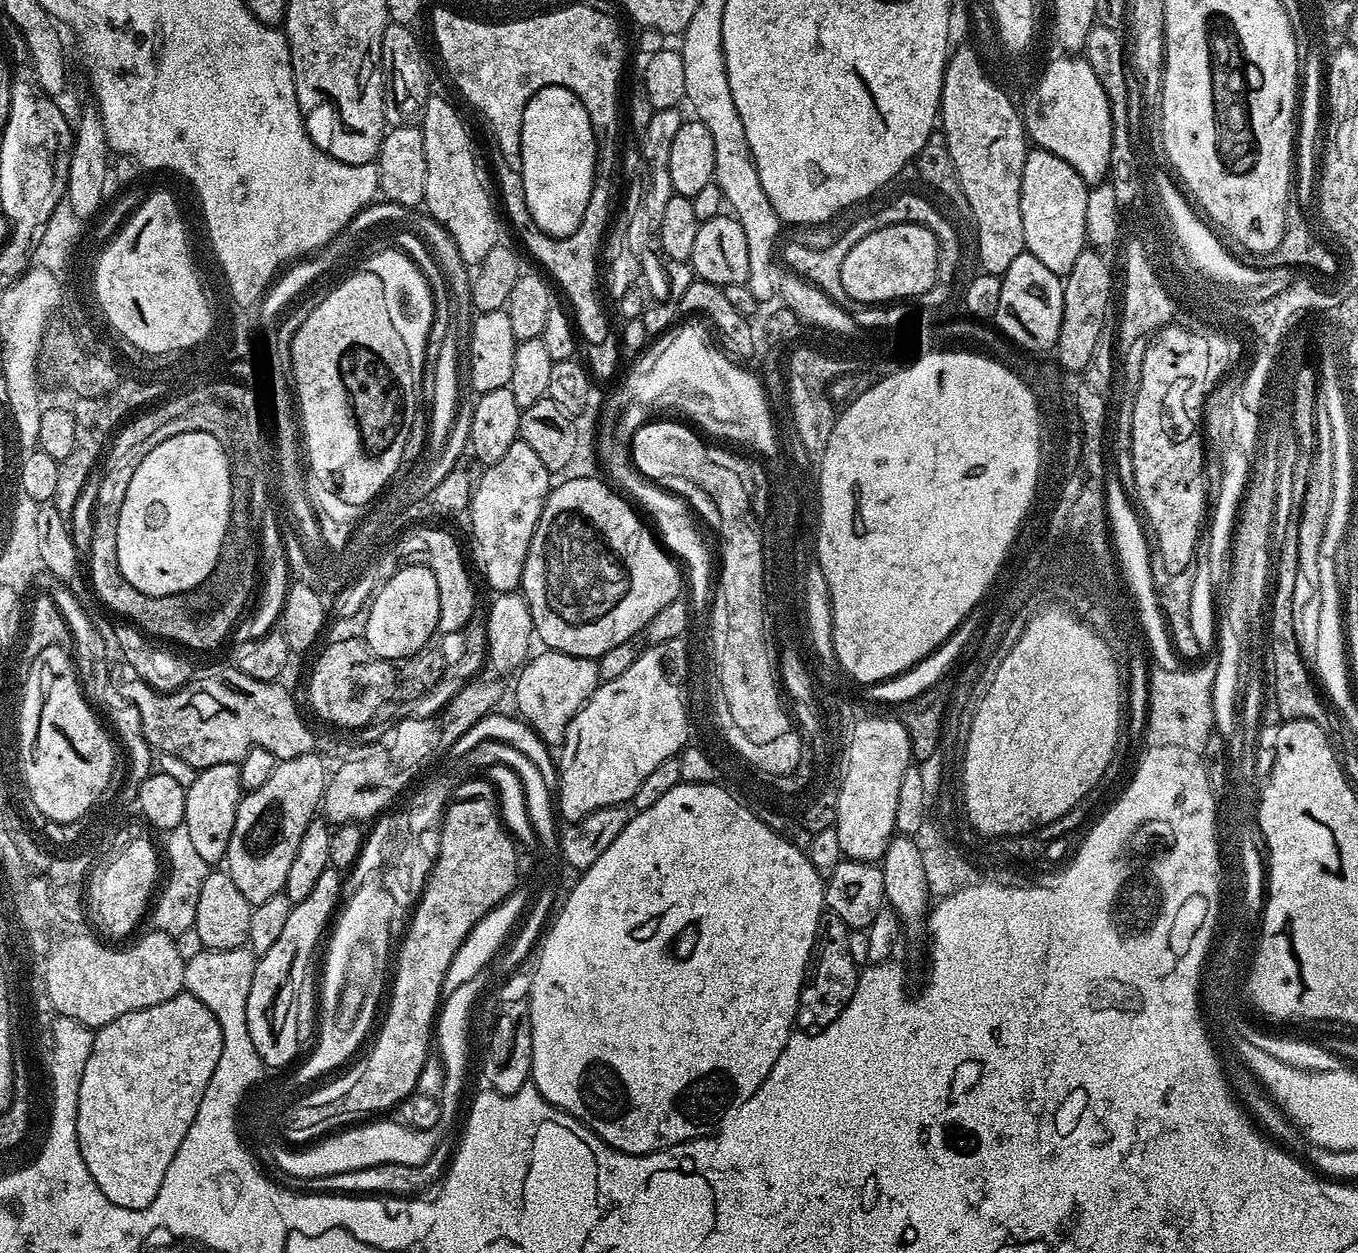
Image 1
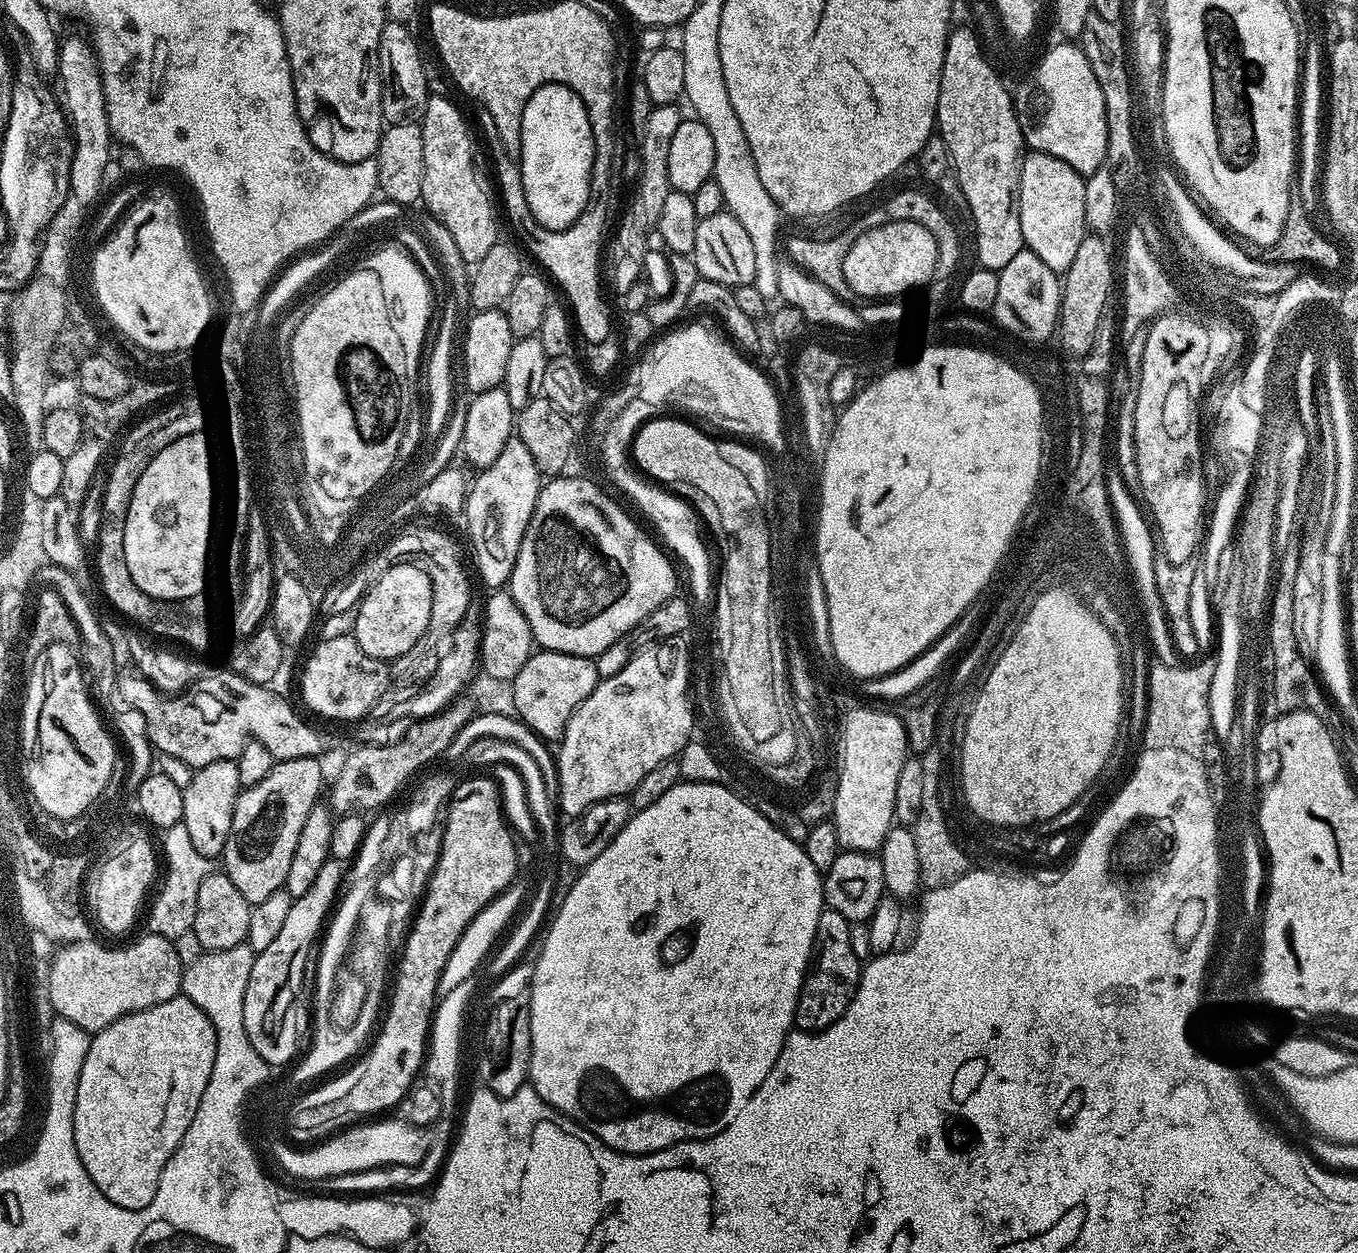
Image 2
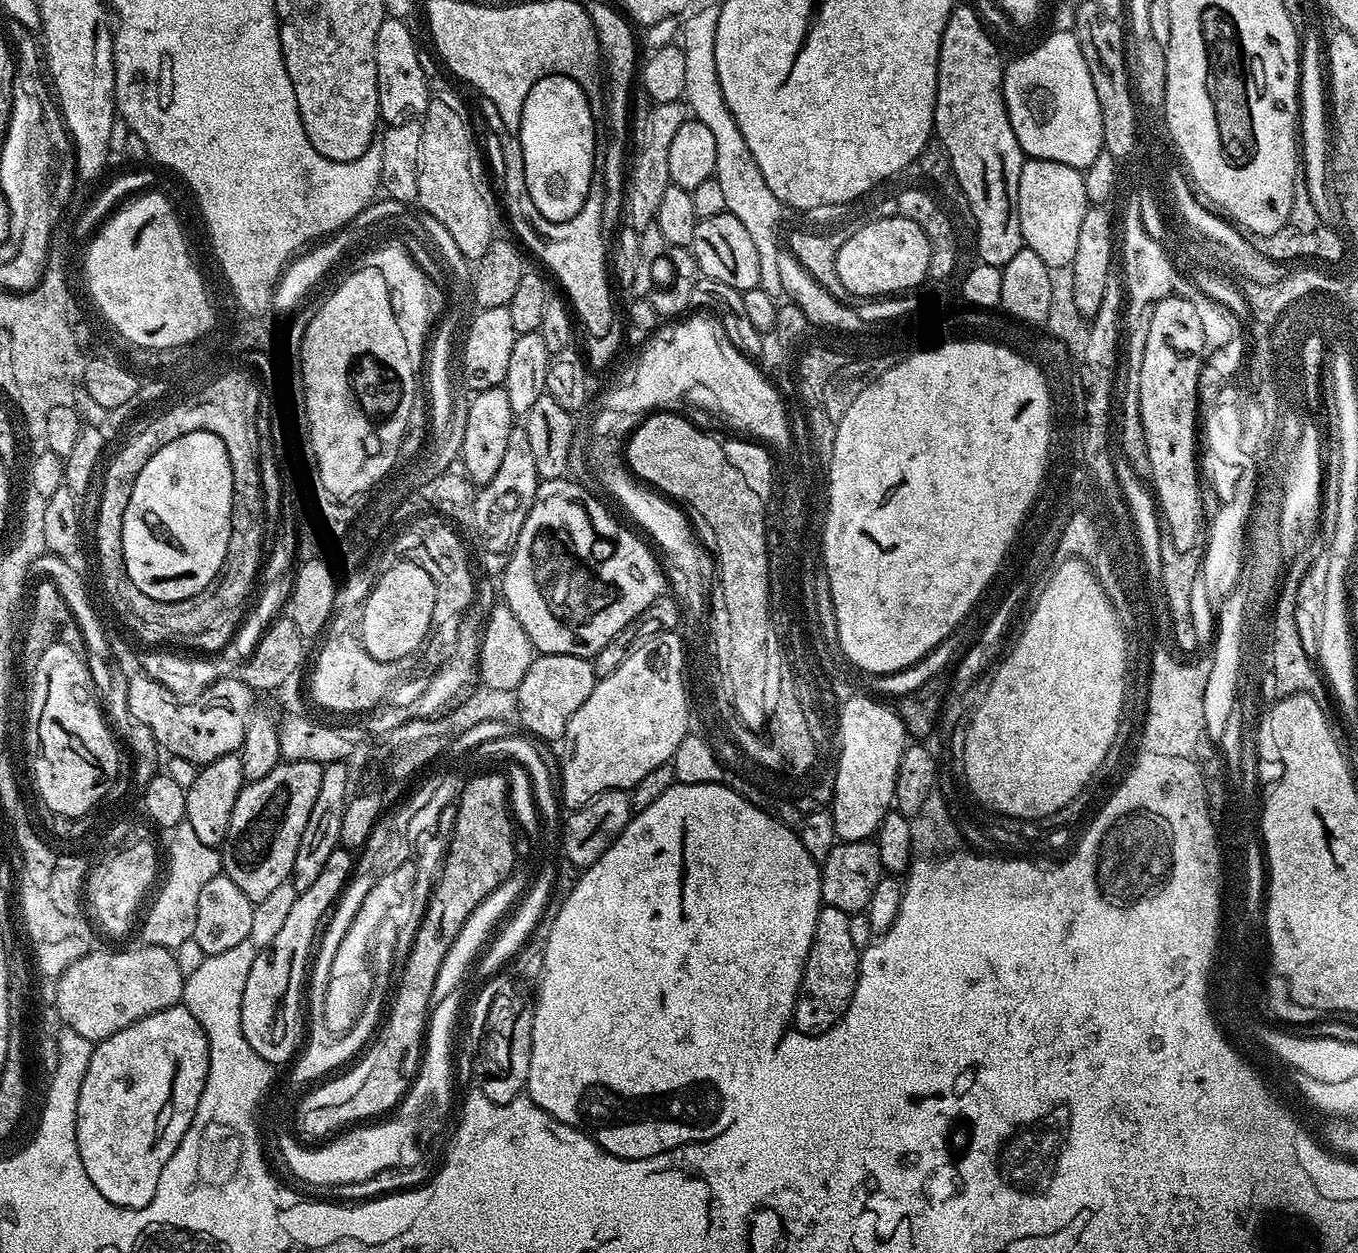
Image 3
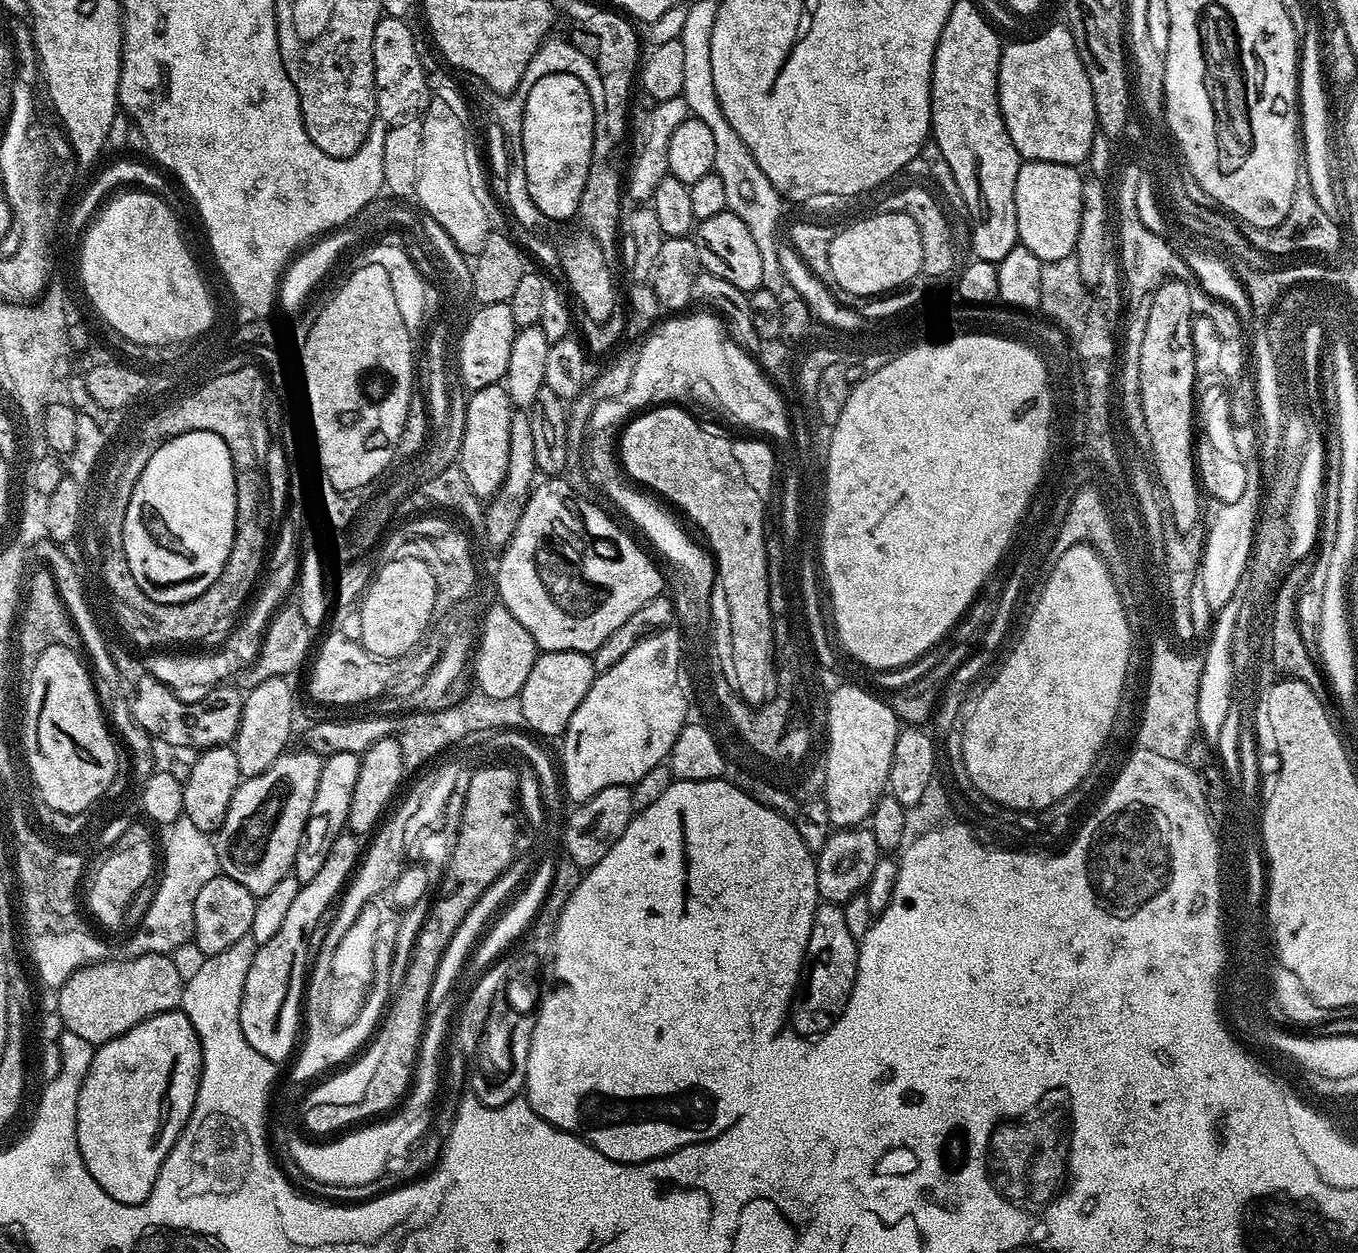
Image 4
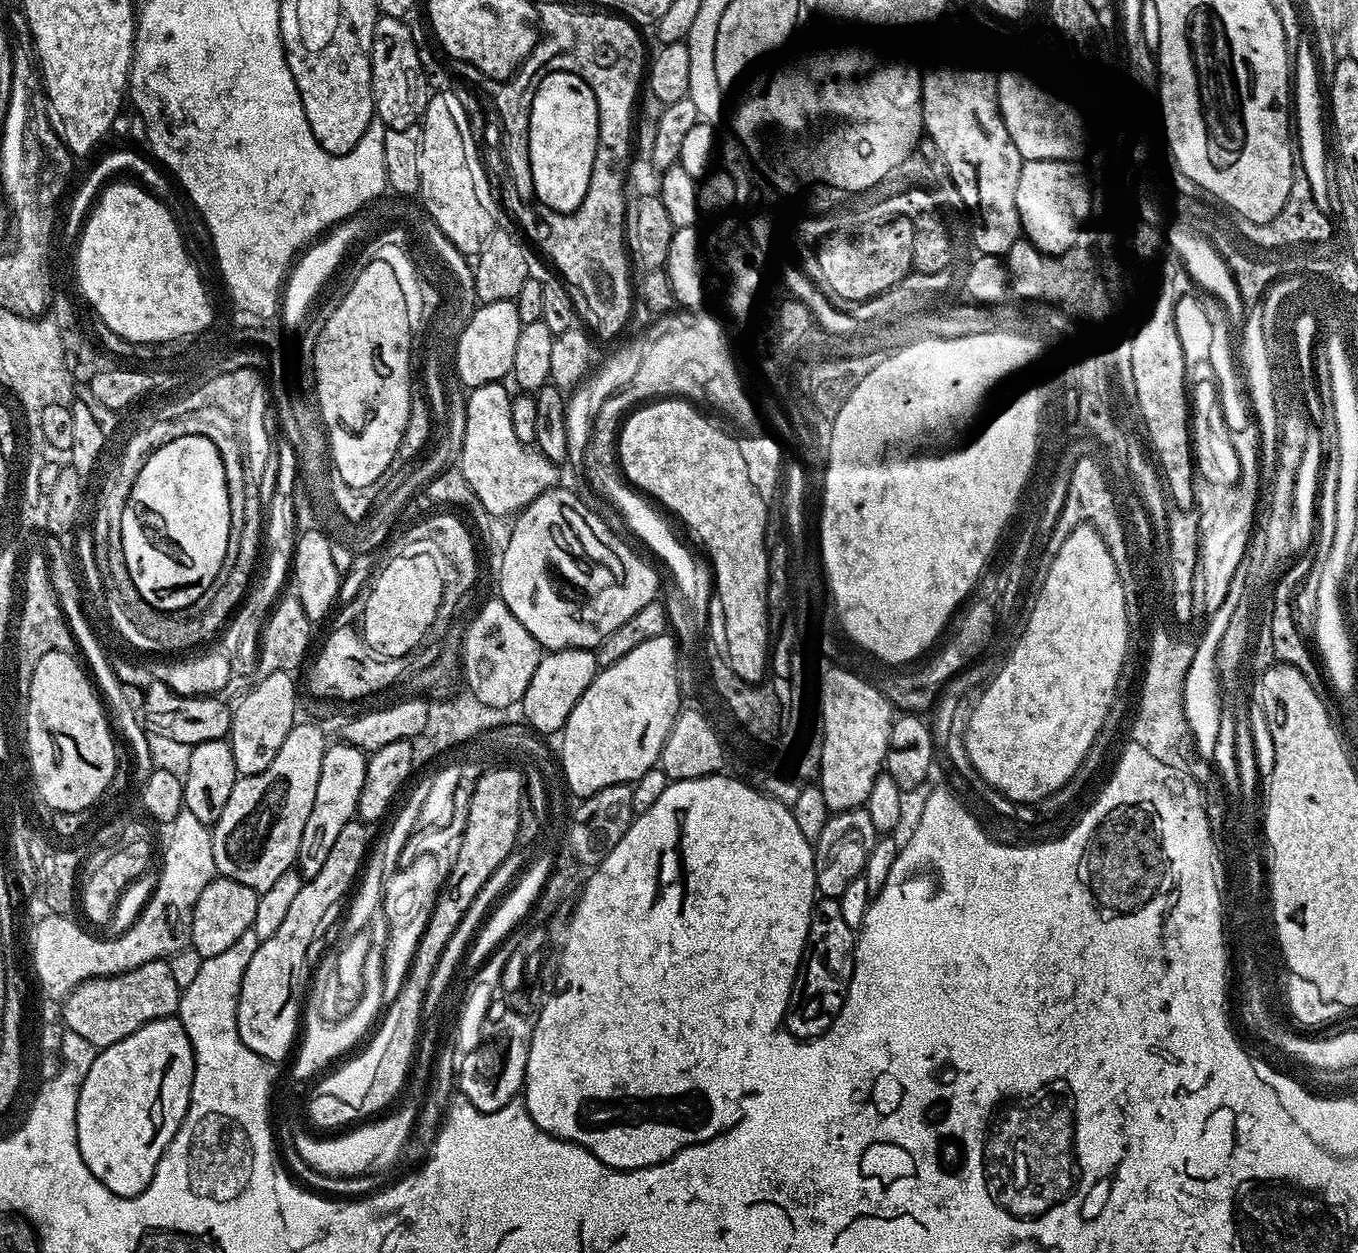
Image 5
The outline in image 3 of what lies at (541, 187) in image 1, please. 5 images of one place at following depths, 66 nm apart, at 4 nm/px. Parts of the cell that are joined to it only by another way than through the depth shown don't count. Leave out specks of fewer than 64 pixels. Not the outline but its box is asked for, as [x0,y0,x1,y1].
[518,74,595,222]

